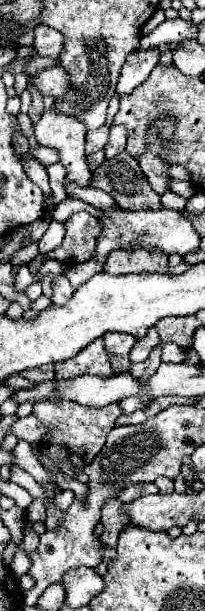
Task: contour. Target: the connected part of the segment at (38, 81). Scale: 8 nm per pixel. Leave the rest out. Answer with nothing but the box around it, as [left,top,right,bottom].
[30,66,72,100]

